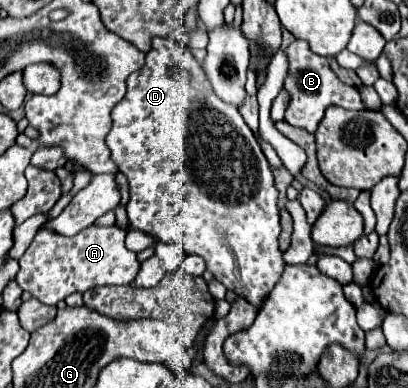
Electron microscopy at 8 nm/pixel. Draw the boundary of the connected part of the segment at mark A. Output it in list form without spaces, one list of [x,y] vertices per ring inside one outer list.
[[[90,225],[86,231],[80,231],[74,237],[66,237],[54,233],[52,229],[40,227],[34,241],[20,257],[16,283],[46,305],[56,305],[76,291],[84,293],[98,285],[128,285],[136,277],[140,263],[136,259],[136,253],[126,249],[124,235],[126,231],[118,229],[116,225]]]

